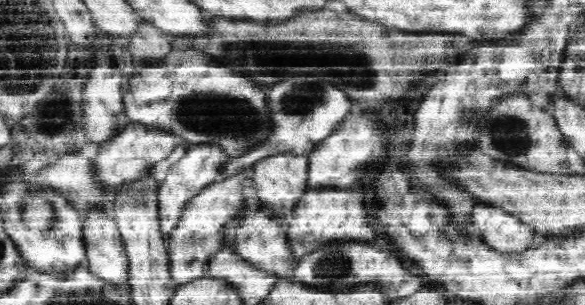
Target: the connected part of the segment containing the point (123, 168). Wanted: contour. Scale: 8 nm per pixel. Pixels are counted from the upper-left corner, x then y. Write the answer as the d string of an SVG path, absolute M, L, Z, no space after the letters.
M131 121L119 136L100 145L97 156L97 169L99 169L100 178L111 185L147 179L150 177L150 170L155 163L163 162L177 146L185 144L185 140L185 137L164 127Z

